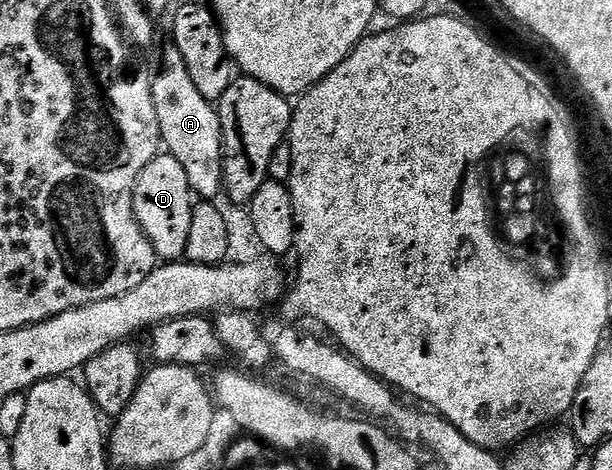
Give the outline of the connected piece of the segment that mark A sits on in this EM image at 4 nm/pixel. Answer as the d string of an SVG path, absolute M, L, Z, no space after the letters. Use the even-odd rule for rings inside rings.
M171 42L161 52L161 68L162 72L153 76L151 98L155 102L155 118L159 118L164 151L187 170L187 182L202 201L216 201L216 196L222 195L225 175L221 165L221 119L214 101L199 94L191 74L187 74L183 54Z

